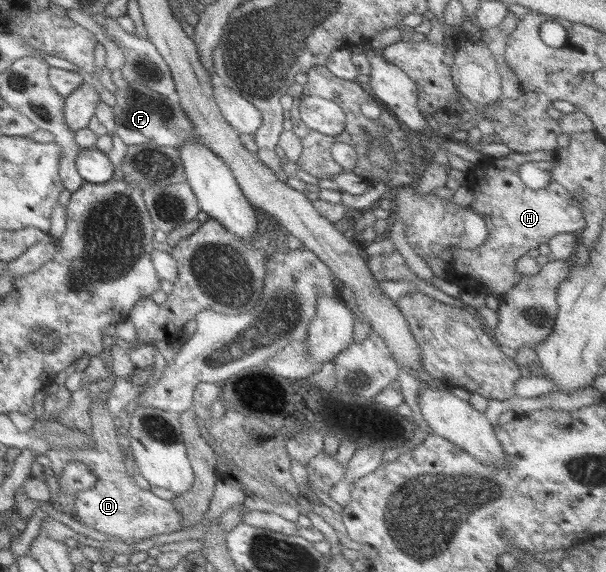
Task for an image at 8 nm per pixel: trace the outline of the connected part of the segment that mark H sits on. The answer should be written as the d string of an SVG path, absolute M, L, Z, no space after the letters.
M534 151L529 154L511 152L504 160L494 160L494 172L490 158L482 160L482 166L473 166L467 173L467 184L474 194L474 202L468 206L478 213L488 227L488 238L476 248L452 248L449 273L444 277L455 281L464 292L490 295L500 298L521 278L515 270L516 260L528 254L530 249L546 244L553 236L577 234L586 226L579 199L552 180L548 186L532 190L518 177L518 168L526 162L550 162L556 164L557 151Z

